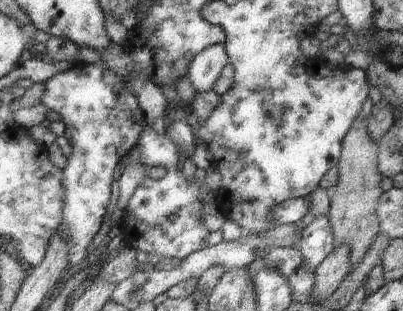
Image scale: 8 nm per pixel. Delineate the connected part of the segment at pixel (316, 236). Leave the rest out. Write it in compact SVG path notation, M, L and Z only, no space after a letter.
M329 215L319 216L315 222L311 222L301 230L300 252L303 254L305 266L315 272L333 252L335 238L331 230Z

